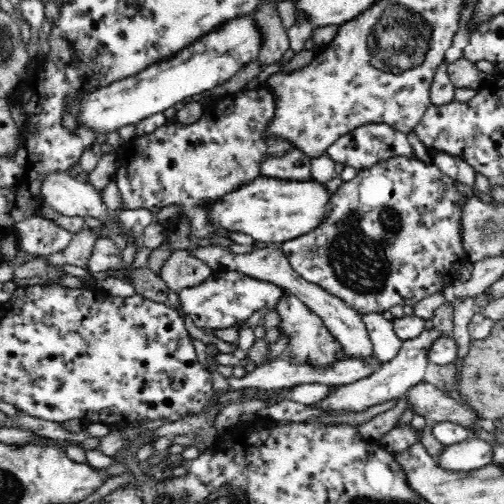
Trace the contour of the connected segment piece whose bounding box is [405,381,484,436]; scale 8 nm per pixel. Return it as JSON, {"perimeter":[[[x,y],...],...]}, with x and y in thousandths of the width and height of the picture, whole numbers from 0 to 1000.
{"perimeter":[[[833,758],[804,782],[810,784],[810,806],[817,810],[817,817],[837,823],[861,841],[891,835],[925,849],[933,865],[960,853],[940,815],[933,817],[909,794],[901,794],[897,786],[857,760]]]}

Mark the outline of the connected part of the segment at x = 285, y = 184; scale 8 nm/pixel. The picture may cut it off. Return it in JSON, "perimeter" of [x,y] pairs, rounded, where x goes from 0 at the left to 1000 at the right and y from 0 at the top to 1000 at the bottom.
{"perimeter":[[[512,349],[508,357],[476,369],[468,381],[448,385],[438,401],[421,409],[423,437],[456,456],[494,464],[510,480],[562,484],[635,454],[659,421],[659,381],[627,357],[558,355]]]}

